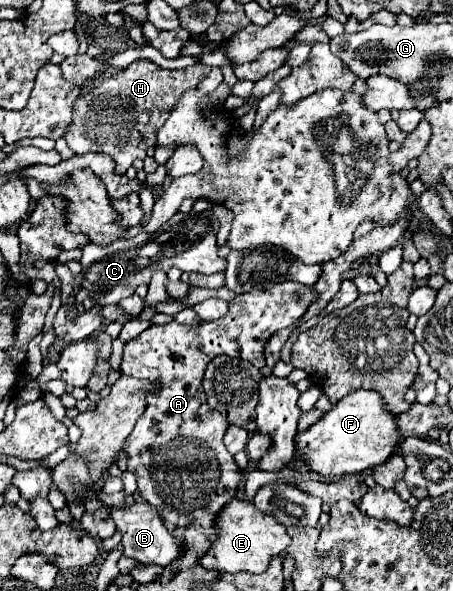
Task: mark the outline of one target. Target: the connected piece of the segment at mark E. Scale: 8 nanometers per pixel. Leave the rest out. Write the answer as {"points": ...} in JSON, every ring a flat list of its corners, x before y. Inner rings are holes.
{"points":[[238,497,230,499,220,509,214,521,214,529,216,529,216,539,210,543,210,549,198,559,198,563,204,569,228,571,228,573,238,573,238,571,262,573,268,567,270,559,274,555,284,553,284,549,290,545,290,537,282,523,278,523,272,515,258,511,254,503,242,501]]}

